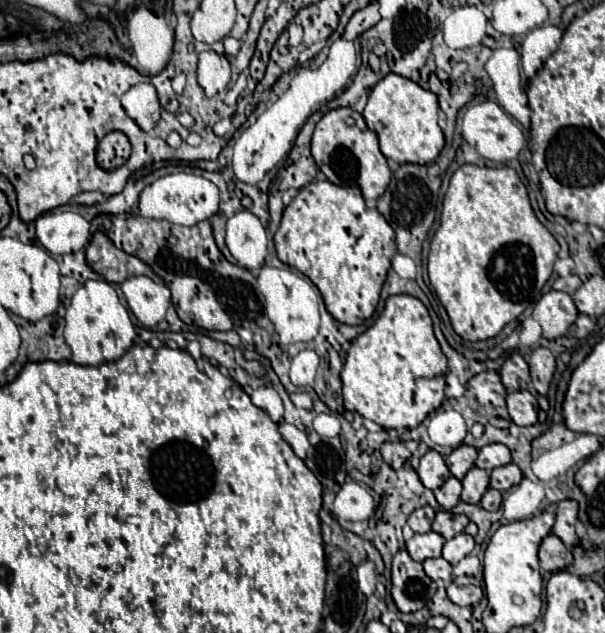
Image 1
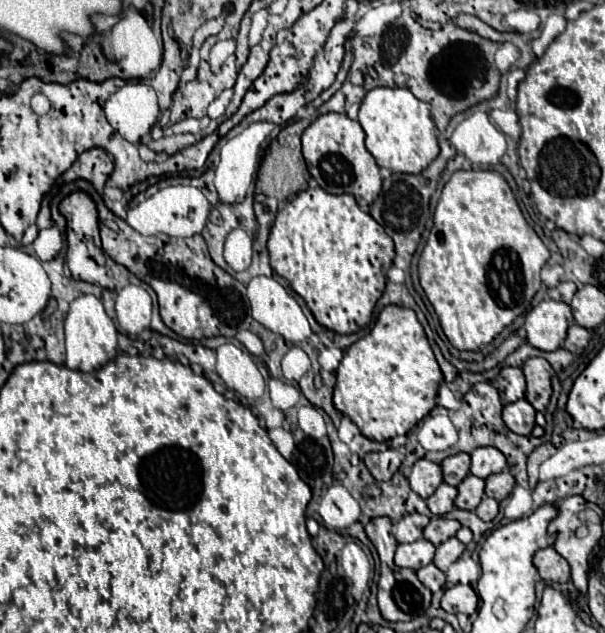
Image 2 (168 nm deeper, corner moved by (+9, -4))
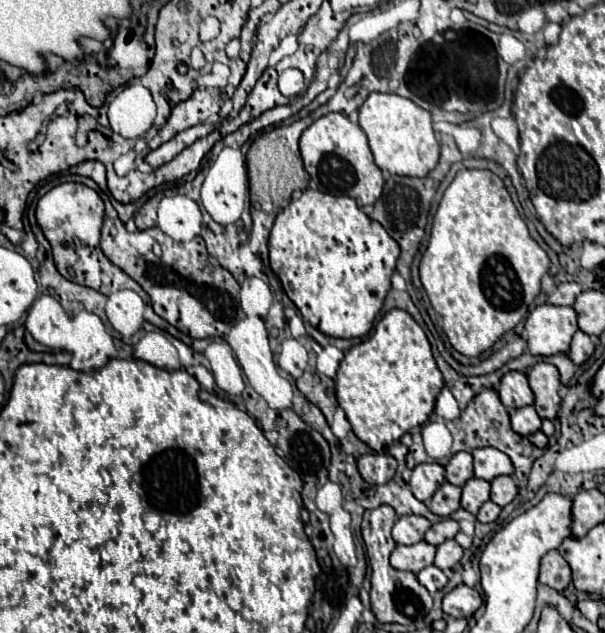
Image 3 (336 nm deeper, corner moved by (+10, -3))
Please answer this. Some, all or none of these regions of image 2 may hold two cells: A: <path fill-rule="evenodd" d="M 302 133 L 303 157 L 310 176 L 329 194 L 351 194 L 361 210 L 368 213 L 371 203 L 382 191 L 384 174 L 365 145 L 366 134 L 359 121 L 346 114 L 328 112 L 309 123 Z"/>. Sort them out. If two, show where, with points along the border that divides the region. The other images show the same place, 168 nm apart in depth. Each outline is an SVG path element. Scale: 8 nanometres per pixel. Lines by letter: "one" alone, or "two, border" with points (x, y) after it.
A: one

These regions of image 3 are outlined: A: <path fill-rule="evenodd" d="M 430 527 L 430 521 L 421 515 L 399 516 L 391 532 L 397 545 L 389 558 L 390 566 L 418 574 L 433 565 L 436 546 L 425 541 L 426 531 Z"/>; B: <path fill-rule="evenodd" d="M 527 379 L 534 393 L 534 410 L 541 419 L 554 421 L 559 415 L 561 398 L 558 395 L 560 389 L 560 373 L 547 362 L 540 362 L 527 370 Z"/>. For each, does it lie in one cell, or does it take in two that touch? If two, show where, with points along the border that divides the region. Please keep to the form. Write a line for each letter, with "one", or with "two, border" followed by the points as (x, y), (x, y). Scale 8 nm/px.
A: two, border (424, 540), (413, 544), (397, 544)
B: one

